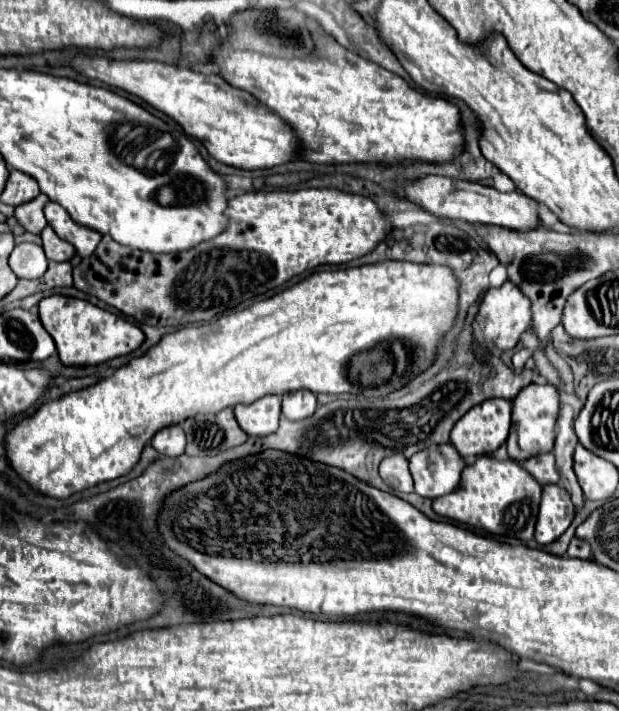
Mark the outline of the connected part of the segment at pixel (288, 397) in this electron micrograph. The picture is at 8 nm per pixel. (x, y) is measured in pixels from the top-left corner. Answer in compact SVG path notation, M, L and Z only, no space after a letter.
M295 390L283 394L283 416L289 420L305 420L317 408L317 398L309 390Z

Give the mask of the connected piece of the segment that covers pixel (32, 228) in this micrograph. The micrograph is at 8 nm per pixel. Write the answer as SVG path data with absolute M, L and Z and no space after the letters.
M39 194L35 200L27 202L27 204L21 204L15 208L15 218L17 222L31 234L39 234L45 226L47 226L47 220L43 216L43 206L49 198L45 194Z

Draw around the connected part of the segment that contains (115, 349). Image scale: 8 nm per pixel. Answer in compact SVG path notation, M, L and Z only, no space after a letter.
M57 294L43 298L39 302L39 318L55 340L57 354L65 366L99 366L111 358L131 354L145 340L145 334L135 324L79 298Z

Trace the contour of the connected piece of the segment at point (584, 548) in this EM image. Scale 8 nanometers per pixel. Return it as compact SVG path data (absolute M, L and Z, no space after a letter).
M573 538L569 544L569 556L571 558L583 558L583 560L591 560L591 548L587 546L587 542Z

